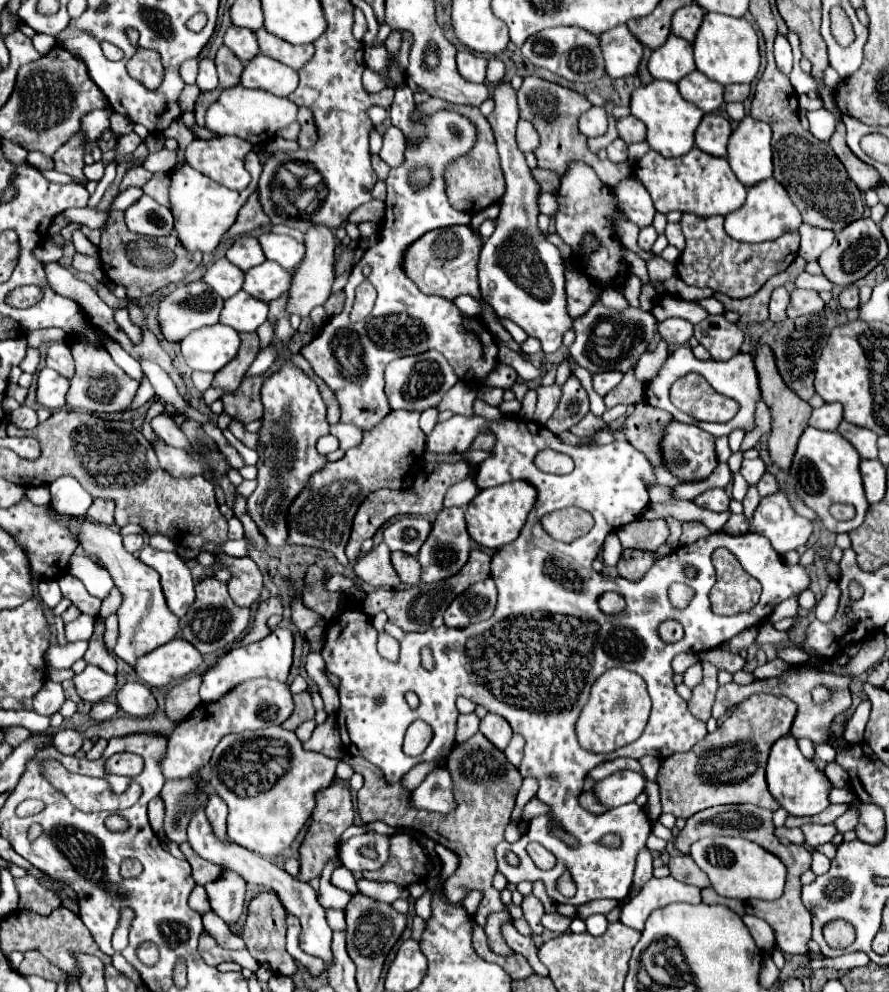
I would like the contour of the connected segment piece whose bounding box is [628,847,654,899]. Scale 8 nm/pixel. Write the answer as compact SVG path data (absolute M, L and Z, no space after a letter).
M647 847L639 851L636 860L633 882L628 895L630 899L635 897L644 884L653 877L653 858Z

